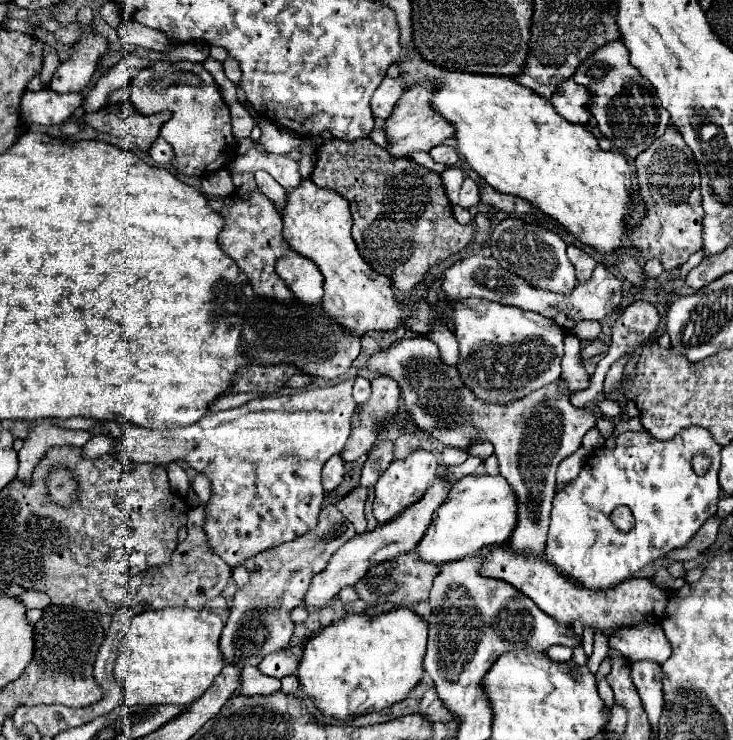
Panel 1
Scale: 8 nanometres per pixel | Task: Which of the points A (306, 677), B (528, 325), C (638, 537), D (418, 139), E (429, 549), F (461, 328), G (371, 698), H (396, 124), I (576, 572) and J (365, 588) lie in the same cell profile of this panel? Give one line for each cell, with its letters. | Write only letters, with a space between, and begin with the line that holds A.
A G
B F
C I
D H
E
J

